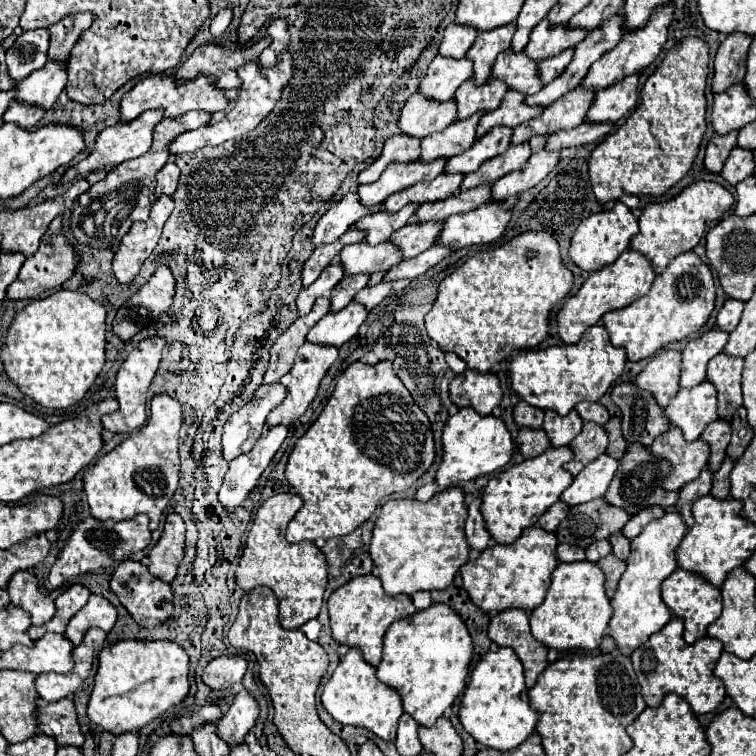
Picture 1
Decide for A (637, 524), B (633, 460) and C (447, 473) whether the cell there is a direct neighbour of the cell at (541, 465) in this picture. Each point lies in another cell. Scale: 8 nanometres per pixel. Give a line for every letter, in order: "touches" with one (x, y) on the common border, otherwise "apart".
A: apart
B: apart
C: touches (501, 469)

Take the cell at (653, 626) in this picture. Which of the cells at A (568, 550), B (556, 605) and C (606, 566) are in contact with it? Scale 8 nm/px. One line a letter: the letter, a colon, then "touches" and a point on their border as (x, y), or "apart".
A: apart
B: touches (611, 615)
C: touches (619, 580)

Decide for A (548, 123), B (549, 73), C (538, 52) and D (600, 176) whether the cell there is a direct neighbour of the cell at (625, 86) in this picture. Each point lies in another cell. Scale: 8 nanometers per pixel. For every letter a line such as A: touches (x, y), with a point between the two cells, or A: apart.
A: touches (590, 105)
B: apart
C: apart
D: touches (635, 106)

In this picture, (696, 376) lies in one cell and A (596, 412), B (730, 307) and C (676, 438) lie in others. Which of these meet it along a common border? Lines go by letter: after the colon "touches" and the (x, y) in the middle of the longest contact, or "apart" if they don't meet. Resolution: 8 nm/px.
A: apart
B: touches (722, 330)
C: apart

